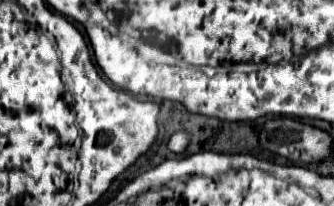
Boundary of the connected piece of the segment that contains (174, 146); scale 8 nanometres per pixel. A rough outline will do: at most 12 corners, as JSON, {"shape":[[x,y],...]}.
{"shape":[[186,131],[174,133],[168,141],[168,149],[184,153],[188,145]]}

